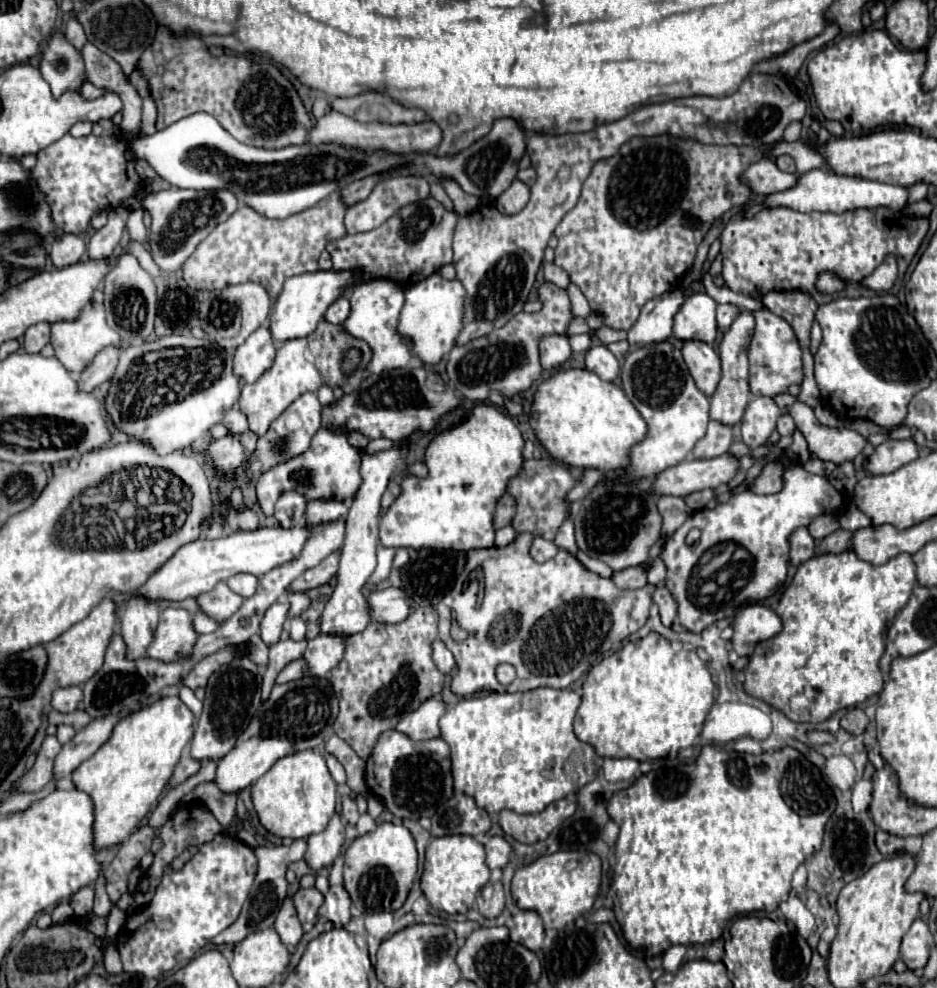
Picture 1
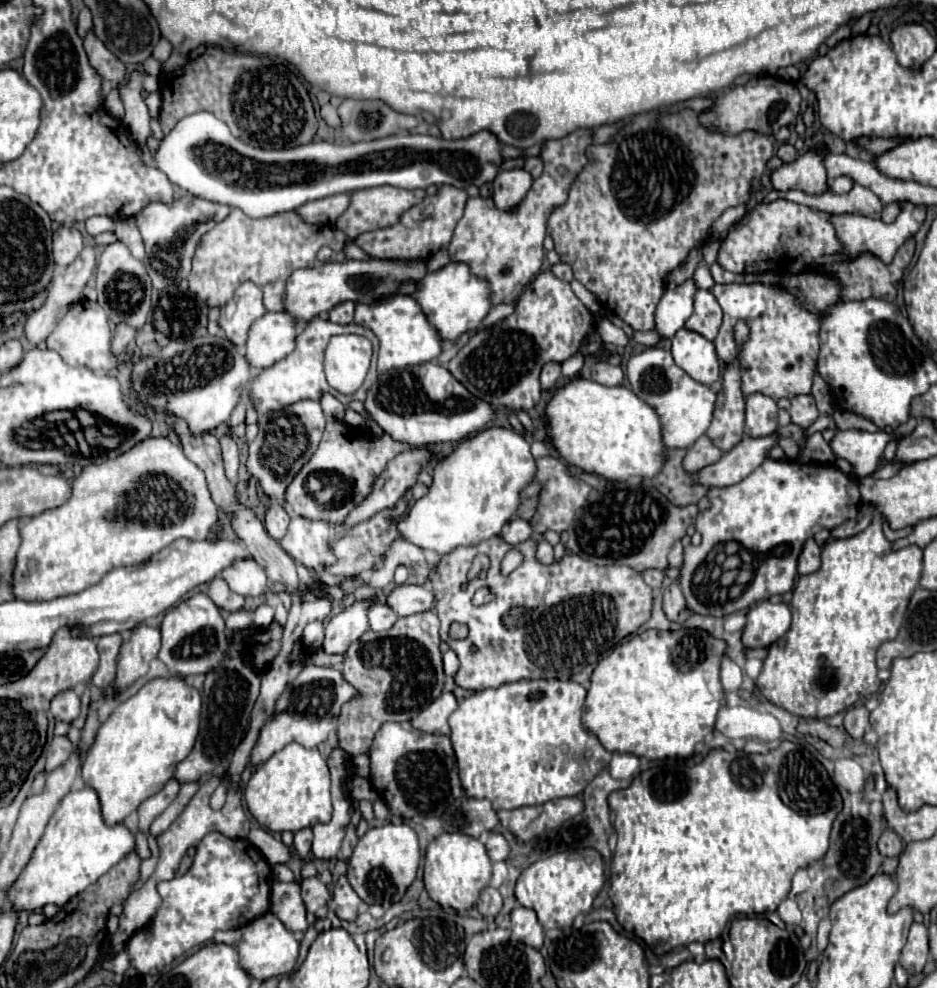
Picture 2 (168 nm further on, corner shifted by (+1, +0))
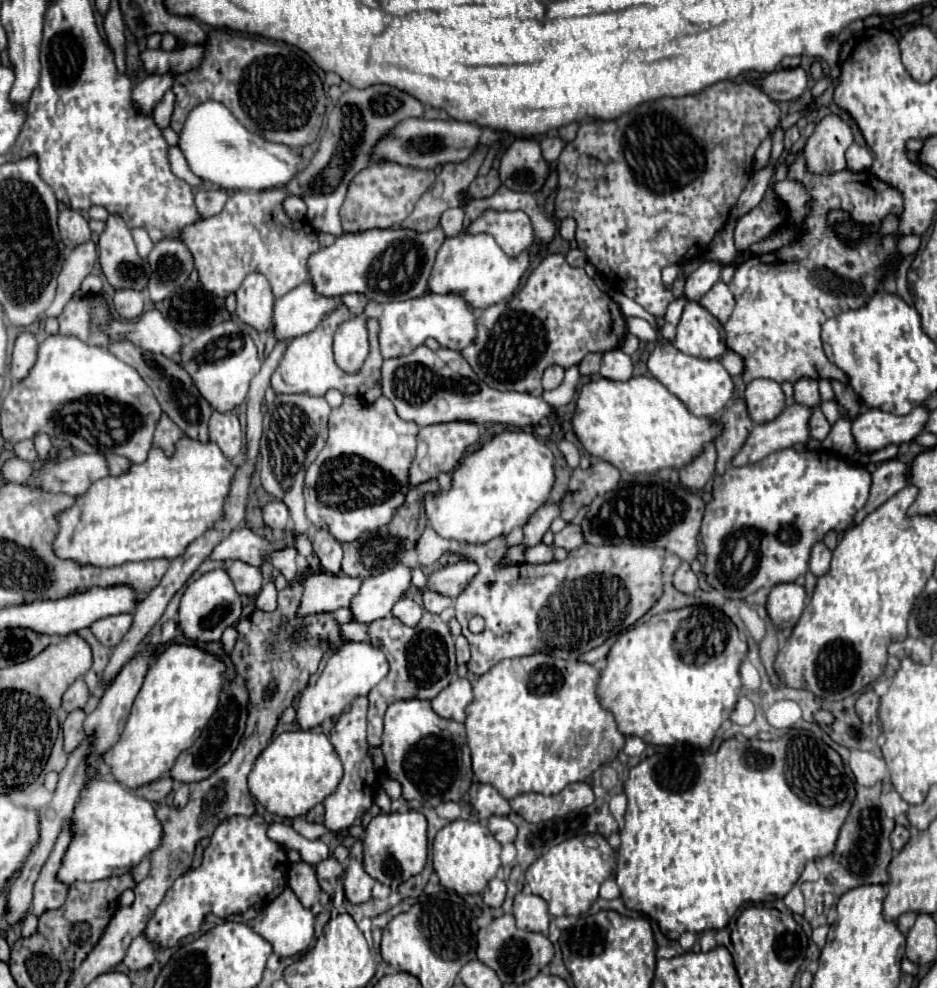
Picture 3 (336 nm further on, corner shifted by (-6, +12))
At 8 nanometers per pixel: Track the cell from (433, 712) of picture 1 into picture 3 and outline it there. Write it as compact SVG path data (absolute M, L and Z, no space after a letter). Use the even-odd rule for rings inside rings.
M457 678L439 696L431 700L433 710L439 716L455 720L455 722L465 722L467 706L471 702L473 702L473 694L471 694L471 684L467 678Z

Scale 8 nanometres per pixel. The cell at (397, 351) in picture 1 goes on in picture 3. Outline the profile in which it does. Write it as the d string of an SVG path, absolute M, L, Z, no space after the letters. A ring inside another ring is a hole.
M427 292L423 298L389 302L389 304L379 304L375 300L369 300L365 308L365 316L375 318L379 322L379 346L383 358L407 356L417 346L421 346L427 338L435 338L443 348L461 352L477 336L477 316L459 294Z

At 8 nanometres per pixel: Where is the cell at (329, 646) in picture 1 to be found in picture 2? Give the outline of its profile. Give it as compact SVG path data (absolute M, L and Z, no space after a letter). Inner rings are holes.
M372 600L354 602L344 612L340 612L338 616L326 622L324 640L322 640L322 650L326 654L344 654L348 646L368 630L366 612L370 604Z

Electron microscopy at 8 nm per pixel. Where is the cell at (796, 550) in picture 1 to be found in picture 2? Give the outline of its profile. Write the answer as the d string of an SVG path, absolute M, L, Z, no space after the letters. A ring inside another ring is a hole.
M814 538L806 540L800 558L798 558L798 574L812 574L820 568L820 546L814 542Z

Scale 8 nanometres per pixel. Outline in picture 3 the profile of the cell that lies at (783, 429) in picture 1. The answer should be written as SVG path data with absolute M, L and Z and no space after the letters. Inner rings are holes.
M819 406L813 408L809 428L811 428L811 438L815 438L815 440L825 440L825 436L827 436L829 430L831 430L831 424L827 422L827 418L825 418L823 412L819 410Z

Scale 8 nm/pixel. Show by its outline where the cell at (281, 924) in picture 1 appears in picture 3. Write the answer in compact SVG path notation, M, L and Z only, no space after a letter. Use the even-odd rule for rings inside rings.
M297 862L289 870L289 886L295 892L295 896L305 904L305 908L311 908L319 900L319 882L315 876L315 868L307 862Z

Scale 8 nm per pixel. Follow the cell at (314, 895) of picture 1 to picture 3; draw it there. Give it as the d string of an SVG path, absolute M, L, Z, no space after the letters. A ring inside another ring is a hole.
M329 856L327 860L319 862L315 866L315 870L317 870L317 880L321 884L321 890L327 892L329 896L333 896L343 878L343 864L337 862L333 856Z

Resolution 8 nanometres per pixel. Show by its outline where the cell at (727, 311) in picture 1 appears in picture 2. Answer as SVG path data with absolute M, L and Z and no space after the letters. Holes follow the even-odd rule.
M716 284L710 292L716 296L723 311L722 324L714 346L726 365L734 356L738 356L742 366L744 396L760 392L778 400L810 394L812 374L816 370L818 358L820 316L802 310L798 300L782 288L762 284ZM738 320L746 320L750 326L750 338L742 345L736 344L733 335Z

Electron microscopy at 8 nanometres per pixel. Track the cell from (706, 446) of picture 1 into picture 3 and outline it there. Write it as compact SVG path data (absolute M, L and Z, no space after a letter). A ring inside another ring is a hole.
M707 444L699 458L695 458L691 464L679 470L681 484L691 490L701 490L715 474L715 460L717 460L715 444Z

